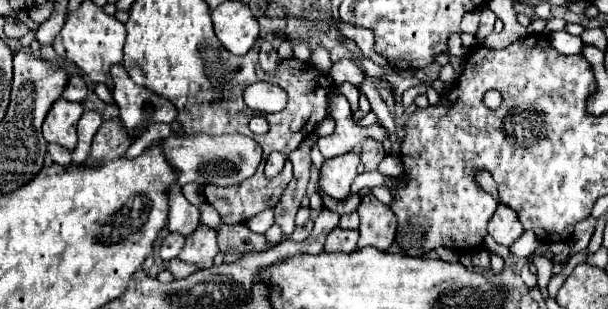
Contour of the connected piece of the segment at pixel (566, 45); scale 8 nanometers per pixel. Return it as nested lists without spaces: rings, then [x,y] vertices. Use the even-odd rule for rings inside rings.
[[[566,30],[552,32],[550,34],[550,44],[552,44],[552,48],[556,48],[564,56],[568,56],[568,54],[580,54],[582,52],[582,40],[578,36],[568,34]]]

